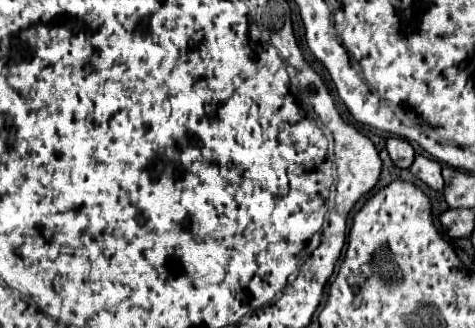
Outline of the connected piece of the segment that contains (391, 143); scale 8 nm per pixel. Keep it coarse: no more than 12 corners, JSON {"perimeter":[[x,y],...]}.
{"perimeter":[[386,139],[390,159],[402,169],[414,161],[414,149],[404,139]]}

